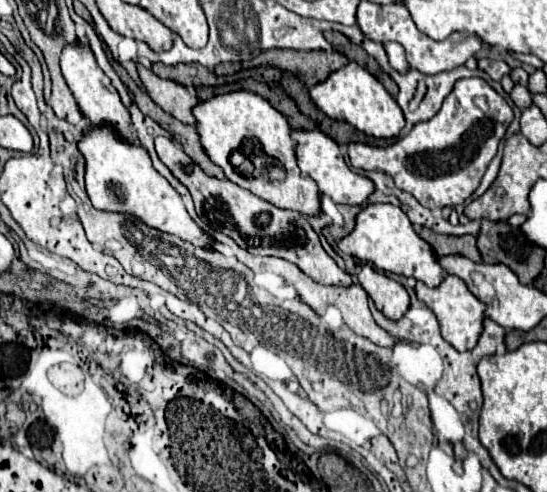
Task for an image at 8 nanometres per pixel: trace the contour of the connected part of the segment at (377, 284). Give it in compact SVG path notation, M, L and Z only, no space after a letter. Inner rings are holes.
M369 264L361 266L357 278L363 290L369 294L369 298L387 318L399 320L407 312L409 294L399 282L395 282L393 278L387 278L383 272L377 272Z

